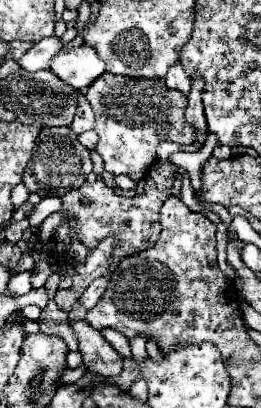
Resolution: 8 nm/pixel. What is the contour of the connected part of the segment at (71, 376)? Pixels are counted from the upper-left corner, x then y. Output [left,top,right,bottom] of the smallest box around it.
[59,363,85,385]

